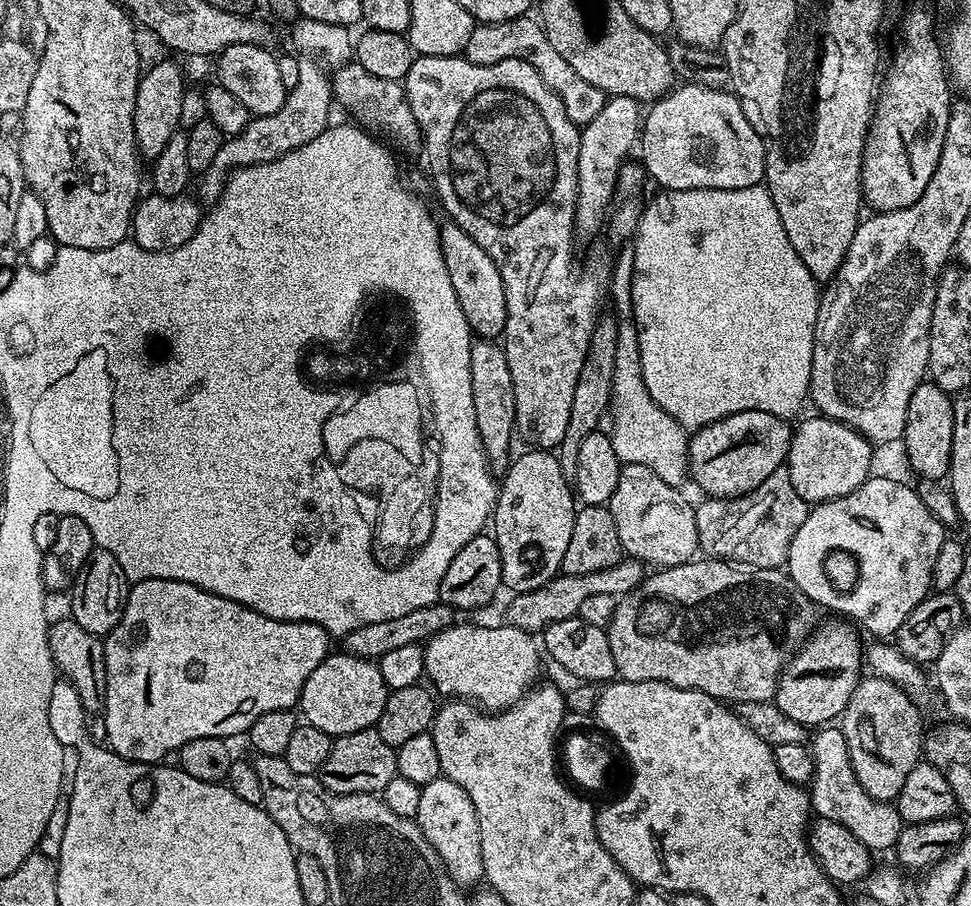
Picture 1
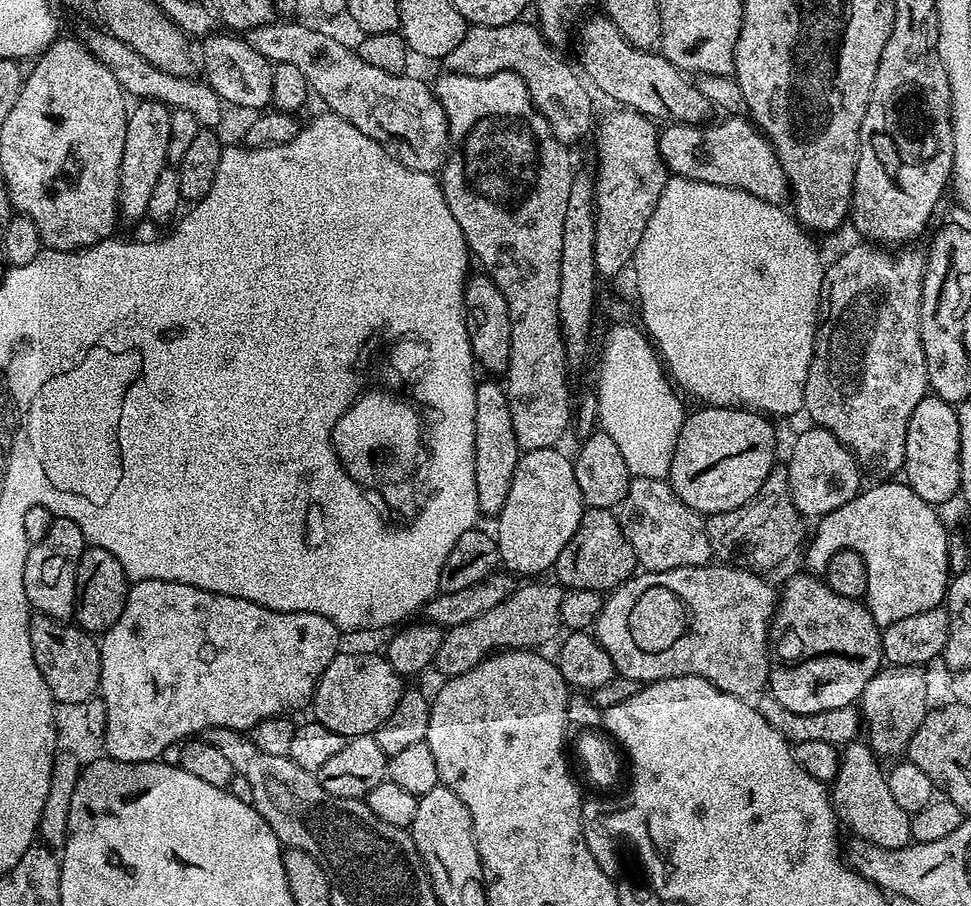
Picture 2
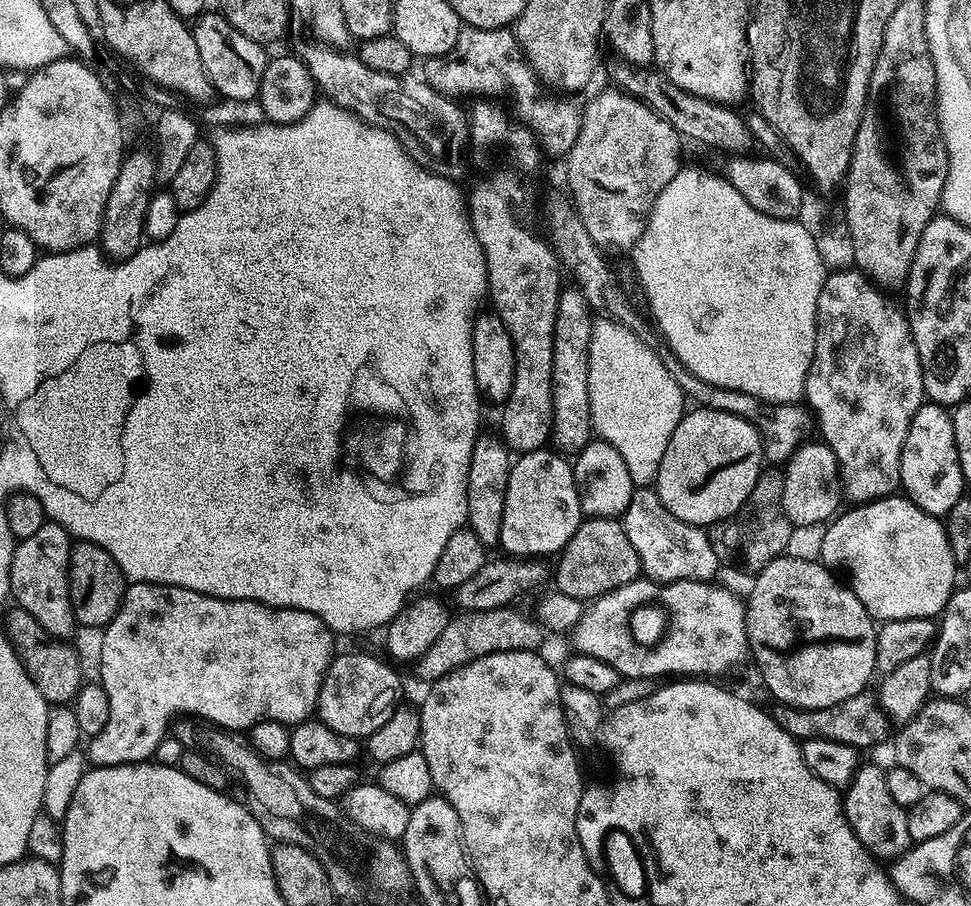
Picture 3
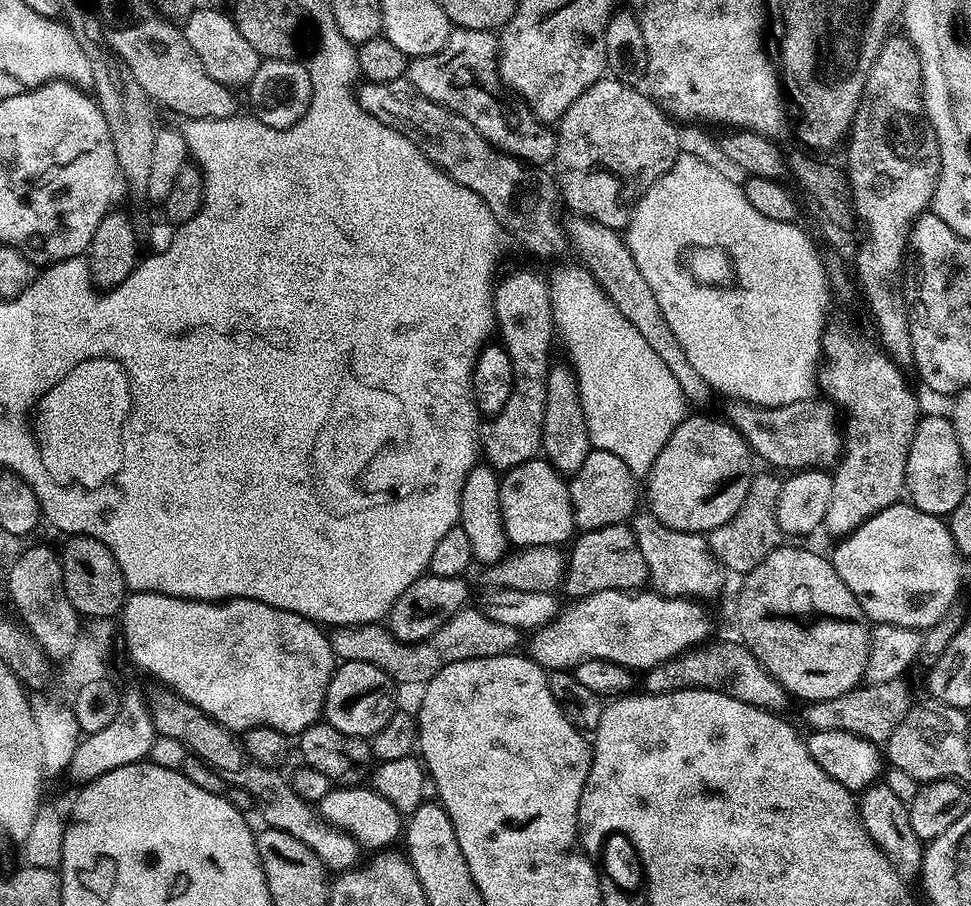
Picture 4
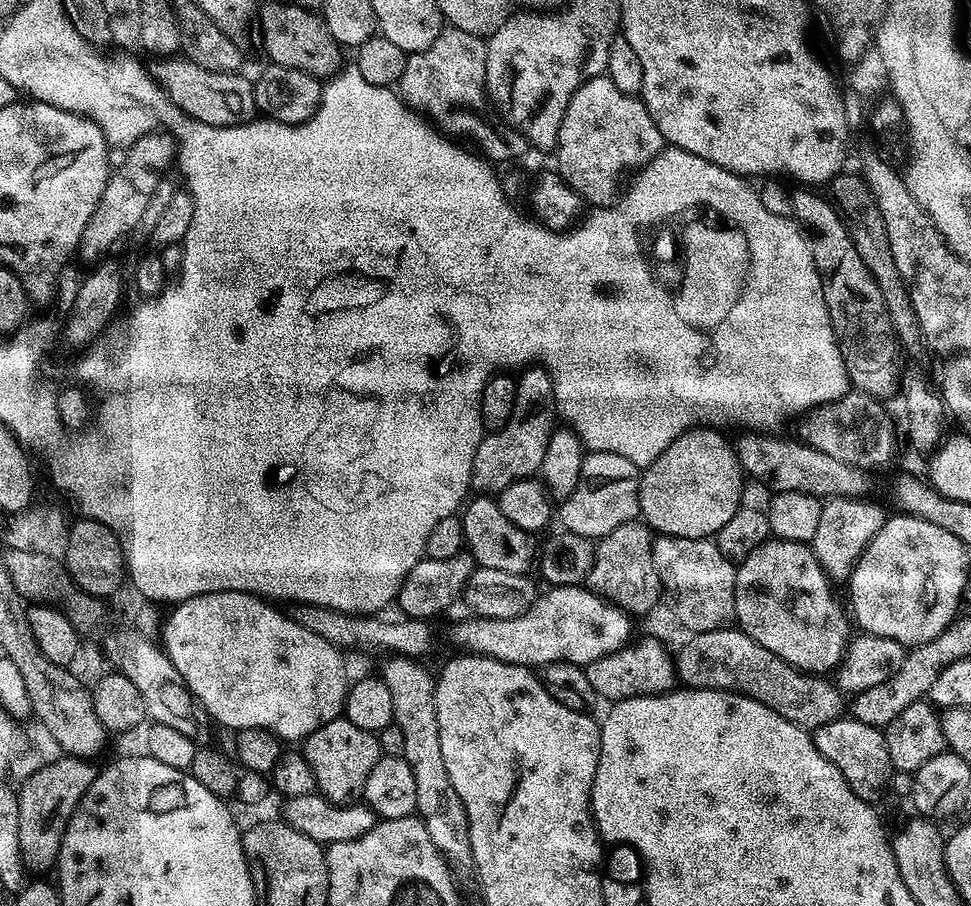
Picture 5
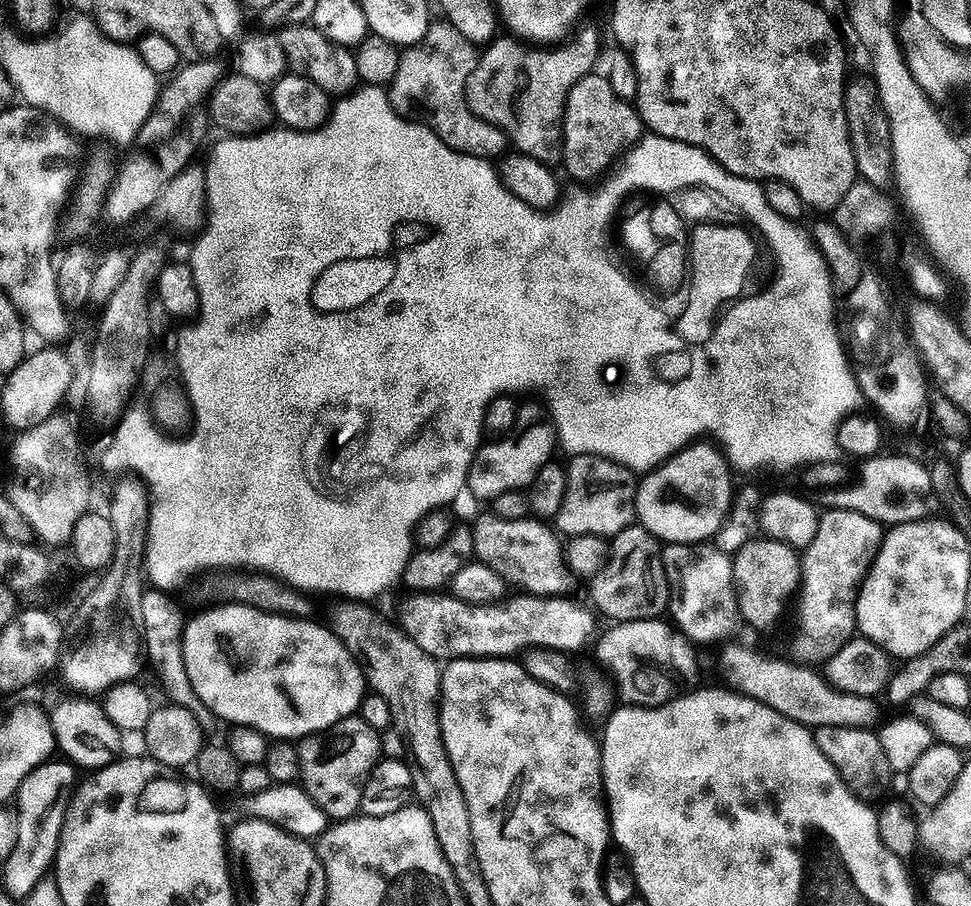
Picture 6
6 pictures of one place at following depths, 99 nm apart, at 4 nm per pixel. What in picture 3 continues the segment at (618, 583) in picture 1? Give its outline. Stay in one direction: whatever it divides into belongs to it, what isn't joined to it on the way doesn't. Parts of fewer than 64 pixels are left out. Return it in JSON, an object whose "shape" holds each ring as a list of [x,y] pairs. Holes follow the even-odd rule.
{"shape":[[[505,606],[481,612],[461,611],[460,616],[453,615],[448,621],[446,630],[438,634],[434,646],[426,650],[419,660],[415,661],[416,676],[420,680],[435,682],[446,674],[474,662],[478,658],[486,658],[486,654],[499,652],[534,652],[546,639],[546,633],[531,615],[523,616],[515,612],[515,607]]]}

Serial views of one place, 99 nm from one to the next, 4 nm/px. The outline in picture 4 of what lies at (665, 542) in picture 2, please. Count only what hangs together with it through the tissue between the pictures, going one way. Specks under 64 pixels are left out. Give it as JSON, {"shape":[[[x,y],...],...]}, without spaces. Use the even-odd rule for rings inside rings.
{"shape":[[[651,514],[639,516],[631,521],[630,527],[636,536],[638,550],[642,550],[642,558],[646,558],[648,578],[655,591],[663,597],[691,598],[696,602],[705,602],[714,599],[723,590],[725,569],[701,533],[668,528]]]}

